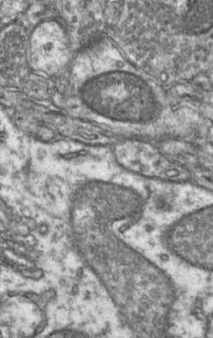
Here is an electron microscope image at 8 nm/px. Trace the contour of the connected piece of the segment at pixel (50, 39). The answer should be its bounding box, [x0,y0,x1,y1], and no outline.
[28,19,74,78]

